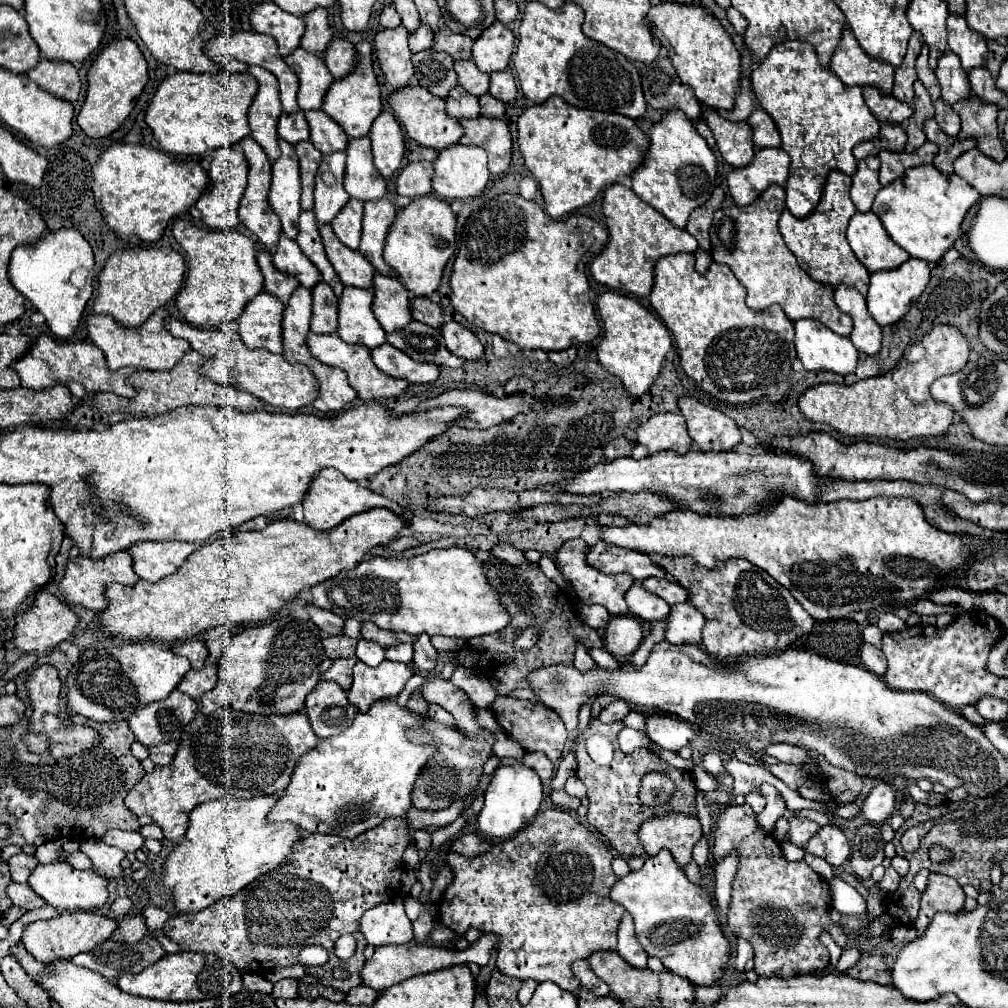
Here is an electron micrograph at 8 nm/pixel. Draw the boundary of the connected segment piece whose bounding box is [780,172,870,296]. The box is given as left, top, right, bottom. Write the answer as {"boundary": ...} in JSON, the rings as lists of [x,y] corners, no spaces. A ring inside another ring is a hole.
{"boundary":[[[830,172],[826,178],[826,186],[822,192],[822,198],[814,212],[810,212],[806,218],[796,218],[788,210],[780,216],[780,234],[786,242],[786,246],[794,252],[798,258],[800,268],[816,282],[820,284],[848,284],[862,292],[866,296],[868,284],[870,284],[870,272],[866,266],[856,258],[852,248],[846,242],[846,228],[852,214],[856,214],[856,208],[850,200],[850,176],[844,172]]]}

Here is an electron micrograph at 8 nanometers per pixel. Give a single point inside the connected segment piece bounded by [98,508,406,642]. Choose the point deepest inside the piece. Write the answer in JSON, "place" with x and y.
{"place":[242,577]}

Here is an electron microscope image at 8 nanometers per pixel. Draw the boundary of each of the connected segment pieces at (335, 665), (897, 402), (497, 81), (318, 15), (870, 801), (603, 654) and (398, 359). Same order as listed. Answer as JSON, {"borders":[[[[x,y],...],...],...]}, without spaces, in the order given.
{"borders":[[[[352,656],[352,658],[338,658],[338,660],[332,662],[332,666],[324,672],[322,678],[338,682],[342,690],[350,690],[350,686],[352,686],[352,668],[354,668],[356,662],[358,662],[356,656]]],[[[938,324],[932,328],[930,334],[926,334],[920,340],[920,346],[924,348],[924,354],[920,358],[910,360],[908,354],[904,354],[902,360],[890,372],[886,372],[882,376],[858,380],[850,386],[846,386],[846,384],[818,384],[818,386],[808,388],[798,400],[802,414],[808,420],[830,424],[834,430],[838,430],[844,436],[876,436],[876,438],[908,440],[912,436],[936,436],[936,434],[946,432],[946,428],[952,424],[954,408],[950,404],[936,402],[930,394],[930,386],[936,378],[946,376],[946,374],[954,374],[966,366],[968,356],[970,356],[970,344],[968,344],[966,336],[956,326]]],[[[502,70],[502,72],[492,72],[490,74],[490,94],[498,100],[510,102],[516,96],[516,80],[510,72]]],[[[314,8],[312,12],[308,12],[304,16],[304,22],[306,22],[306,32],[302,36],[300,48],[304,48],[306,52],[312,52],[312,54],[318,54],[318,56],[324,54],[328,42],[334,36],[330,22],[328,22],[326,8]]],[[[882,782],[876,788],[872,788],[868,798],[864,800],[862,814],[864,814],[864,818],[868,822],[882,824],[892,814],[894,804],[896,804],[896,788],[888,786],[886,782]]],[[[590,648],[588,654],[594,658],[594,662],[606,670],[614,670],[618,666],[618,660],[606,650],[606,648]]],[[[388,342],[372,350],[372,360],[384,374],[390,374],[394,378],[404,378],[412,384],[434,382],[440,374],[438,366],[430,362],[416,362],[404,352],[398,352],[398,348],[390,346]]]]}

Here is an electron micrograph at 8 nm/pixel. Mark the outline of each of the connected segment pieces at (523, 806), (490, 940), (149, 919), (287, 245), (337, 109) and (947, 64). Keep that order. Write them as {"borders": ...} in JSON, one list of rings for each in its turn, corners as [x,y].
{"borders":[[[[520,760],[514,764],[500,764],[484,792],[484,808],[478,816],[478,832],[486,838],[504,840],[520,832],[528,826],[528,822],[536,816],[538,806],[542,802],[542,782],[530,766],[522,764]]],[[[482,934],[474,944],[470,944],[466,950],[450,950],[446,946],[436,946],[436,944],[422,944],[416,940],[410,940],[406,944],[398,944],[398,946],[378,946],[374,950],[374,956],[364,964],[360,976],[362,976],[362,984],[382,992],[406,978],[418,976],[418,974],[426,974],[426,972],[434,972],[440,968],[448,968],[448,966],[456,966],[456,964],[478,964],[478,966],[486,966],[490,960],[492,950],[496,950],[500,944],[496,934]]],[[[152,902],[146,904],[146,908],[142,910],[142,914],[144,914],[144,918],[146,918],[146,926],[148,926],[148,928],[156,928],[156,930],[160,930],[160,932],[162,932],[162,924],[170,918],[170,914],[168,914],[166,910],[158,908],[158,906],[152,904]]],[[[284,232],[280,234],[280,240],[276,244],[272,262],[280,272],[296,276],[298,282],[306,288],[314,288],[314,284],[320,280],[318,268],[314,268],[314,264],[310,264],[310,260],[298,248],[296,240],[290,240],[288,236],[284,236]]],[[[368,42],[356,44],[356,66],[354,66],[354,70],[350,72],[350,76],[344,76],[344,78],[334,80],[330,84],[330,88],[324,96],[324,102],[322,102],[322,110],[334,122],[338,122],[350,138],[366,136],[370,132],[374,118],[382,110],[382,98],[380,98],[380,88],[378,88],[376,76],[372,72],[372,46]]],[[[946,50],[936,66],[936,76],[942,86],[942,98],[948,104],[954,104],[958,100],[964,100],[970,96],[970,84],[968,84],[968,74],[960,66],[958,56],[954,52]]]]}

